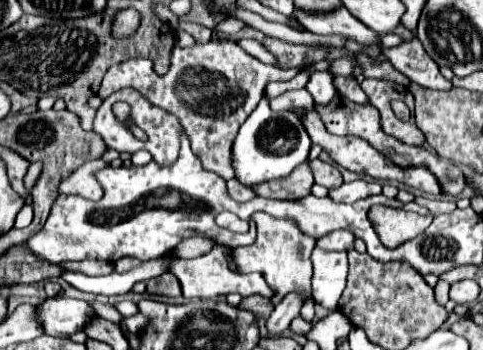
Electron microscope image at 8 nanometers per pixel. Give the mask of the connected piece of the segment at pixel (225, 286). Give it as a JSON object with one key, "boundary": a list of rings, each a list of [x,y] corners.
{"boundary":[[[215,245],[209,253],[205,253],[201,257],[195,257],[195,259],[177,259],[177,257],[173,257],[173,261],[169,265],[169,271],[179,279],[181,289],[183,289],[183,297],[185,299],[213,299],[217,295],[238,293],[242,297],[260,294],[271,298],[273,291],[259,273],[241,275],[241,273],[231,273],[229,271],[229,267],[227,267],[227,253],[229,253],[229,249],[225,245]]]}

